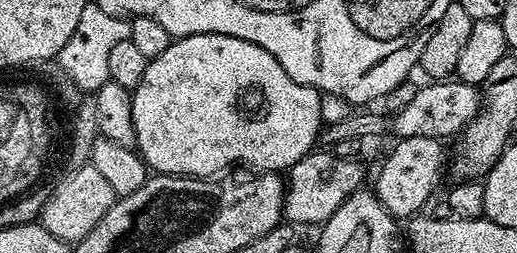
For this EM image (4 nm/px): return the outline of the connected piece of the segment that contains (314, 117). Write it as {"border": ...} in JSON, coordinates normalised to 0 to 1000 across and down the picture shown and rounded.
{"border":[[[371,134],[360,150],[346,150],[329,162],[323,206],[315,206],[308,221],[288,233],[288,261],[277,285],[277,316],[269,316],[269,332],[253,364],[253,399],[257,407],[257,538],[261,549],[263,589],[269,597],[275,636],[286,668],[304,688],[340,688],[344,696],[364,696],[369,704],[410,704],[426,692],[429,680],[441,676],[435,668],[439,668],[449,640],[476,640],[476,648],[482,652],[476,660],[487,664],[497,680],[551,680],[557,676],[561,656],[569,656],[588,609],[600,605],[600,597],[615,573],[617,534],[625,510],[625,486],[621,478],[621,372],[609,344],[588,340],[571,316],[563,316],[563,300],[555,300],[555,285],[547,285],[547,253],[540,253],[540,237],[532,237],[532,221],[524,221],[524,206],[501,190],[501,174],[485,174],[478,158],[462,158],[460,150],[431,142],[429,134]]]}

